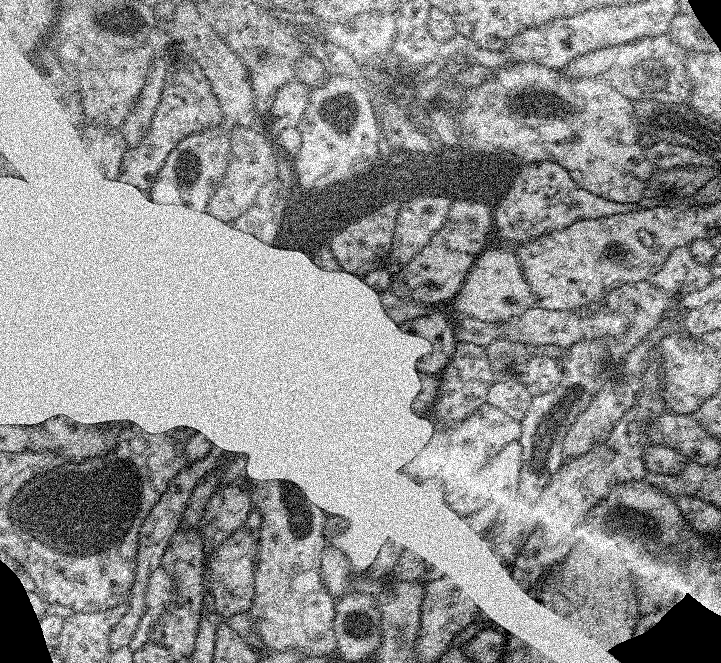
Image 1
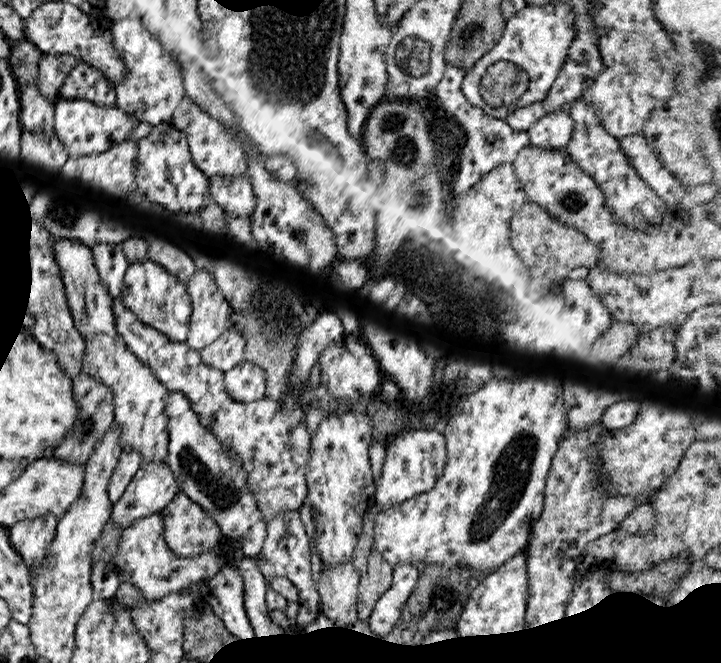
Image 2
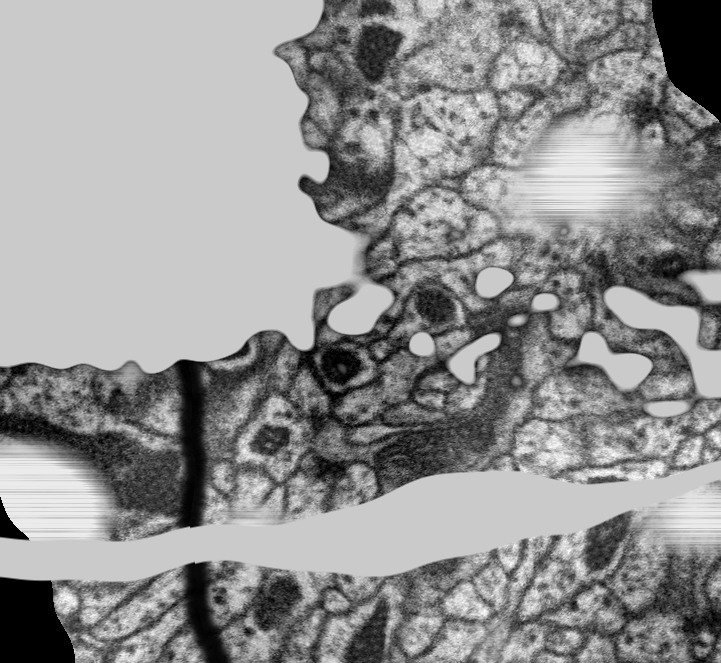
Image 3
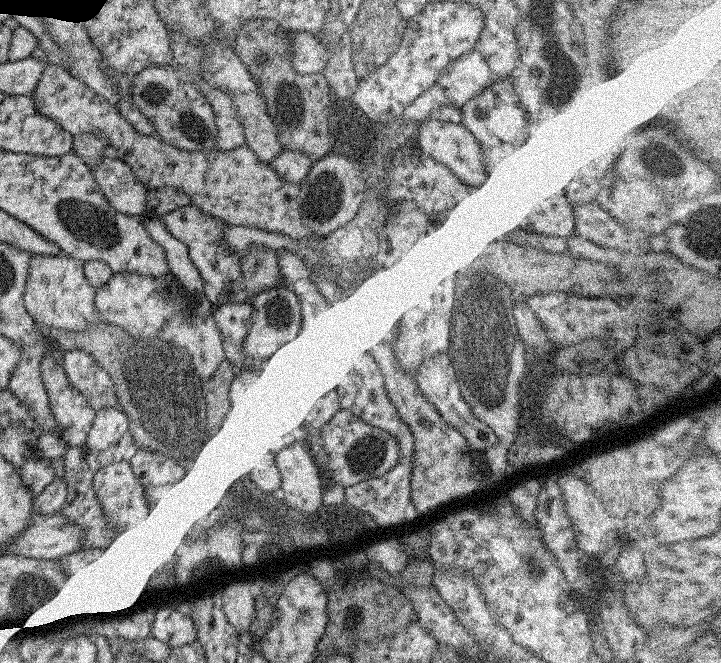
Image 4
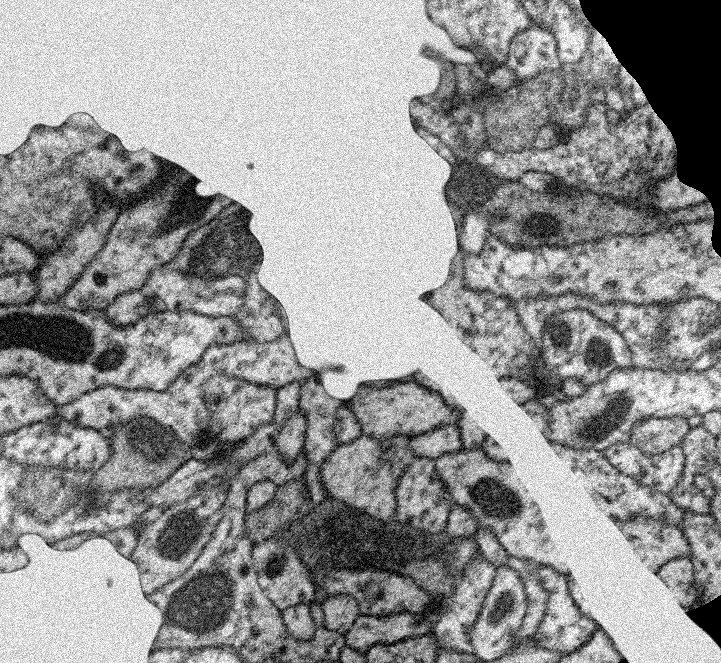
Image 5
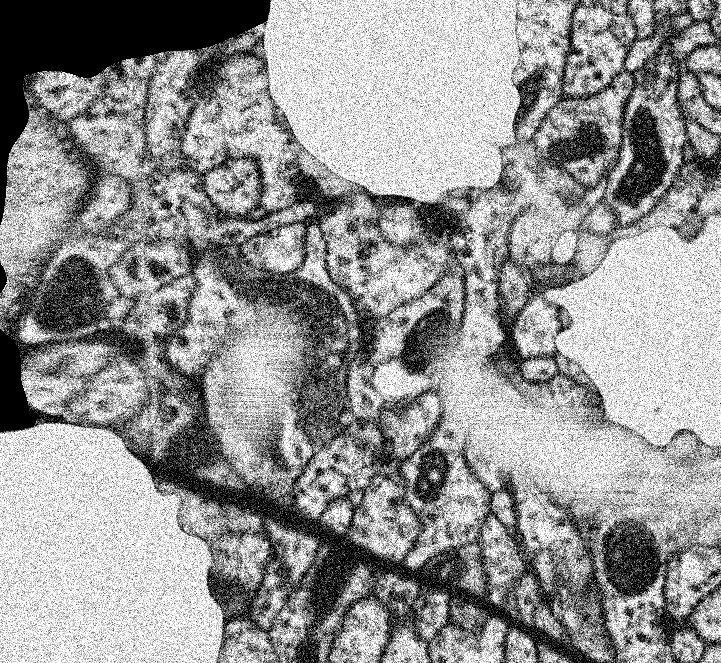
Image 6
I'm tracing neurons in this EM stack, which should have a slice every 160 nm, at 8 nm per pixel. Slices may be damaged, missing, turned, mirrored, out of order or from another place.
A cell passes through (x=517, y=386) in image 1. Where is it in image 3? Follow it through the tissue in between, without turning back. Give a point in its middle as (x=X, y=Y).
(x=492, y=582)

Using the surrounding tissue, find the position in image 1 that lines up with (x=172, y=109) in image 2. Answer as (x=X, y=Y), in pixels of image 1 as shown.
(x=192, y=584)

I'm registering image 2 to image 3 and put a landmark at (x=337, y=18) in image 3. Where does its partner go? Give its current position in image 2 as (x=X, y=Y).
(x=707, y=345)

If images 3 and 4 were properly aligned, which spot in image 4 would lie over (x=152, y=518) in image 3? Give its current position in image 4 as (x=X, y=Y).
(x=152, y=58)

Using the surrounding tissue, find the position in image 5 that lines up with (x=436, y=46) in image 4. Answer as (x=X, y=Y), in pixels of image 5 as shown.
(x=464, y=72)

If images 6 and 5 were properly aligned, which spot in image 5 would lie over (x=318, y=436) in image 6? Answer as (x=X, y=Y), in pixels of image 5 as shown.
(x=204, y=259)

